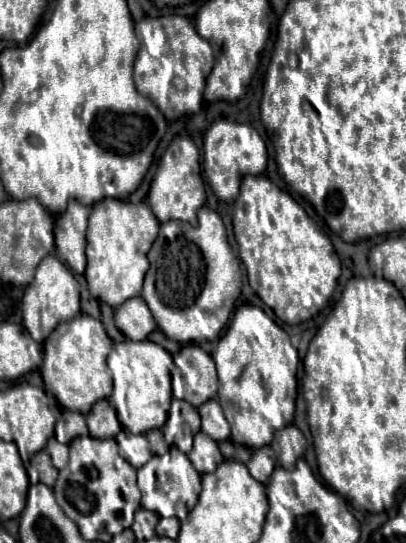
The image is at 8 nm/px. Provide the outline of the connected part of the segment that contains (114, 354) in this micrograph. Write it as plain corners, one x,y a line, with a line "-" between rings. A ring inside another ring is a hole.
122,341
116,343
108,355
108,367
114,377
114,393
110,405
118,413
118,421
132,433
146,433
160,429
166,423
170,401
173,397
184,400
186,383
182,371
174,363
175,353
162,349
160,345
144,341

